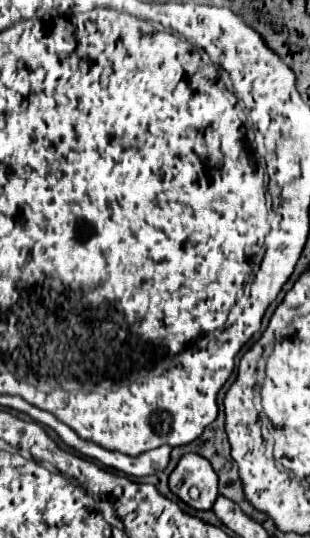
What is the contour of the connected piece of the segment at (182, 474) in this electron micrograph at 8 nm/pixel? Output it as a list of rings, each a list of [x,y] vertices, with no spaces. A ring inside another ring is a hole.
[[[184,454],[178,466],[174,468],[174,472],[170,474],[168,482],[170,482],[170,490],[196,510],[210,510],[218,496],[218,476],[212,464],[200,454]],[[180,480],[184,480],[182,486],[178,486]],[[192,486],[200,490],[198,500],[192,500],[188,496],[188,490]]]

